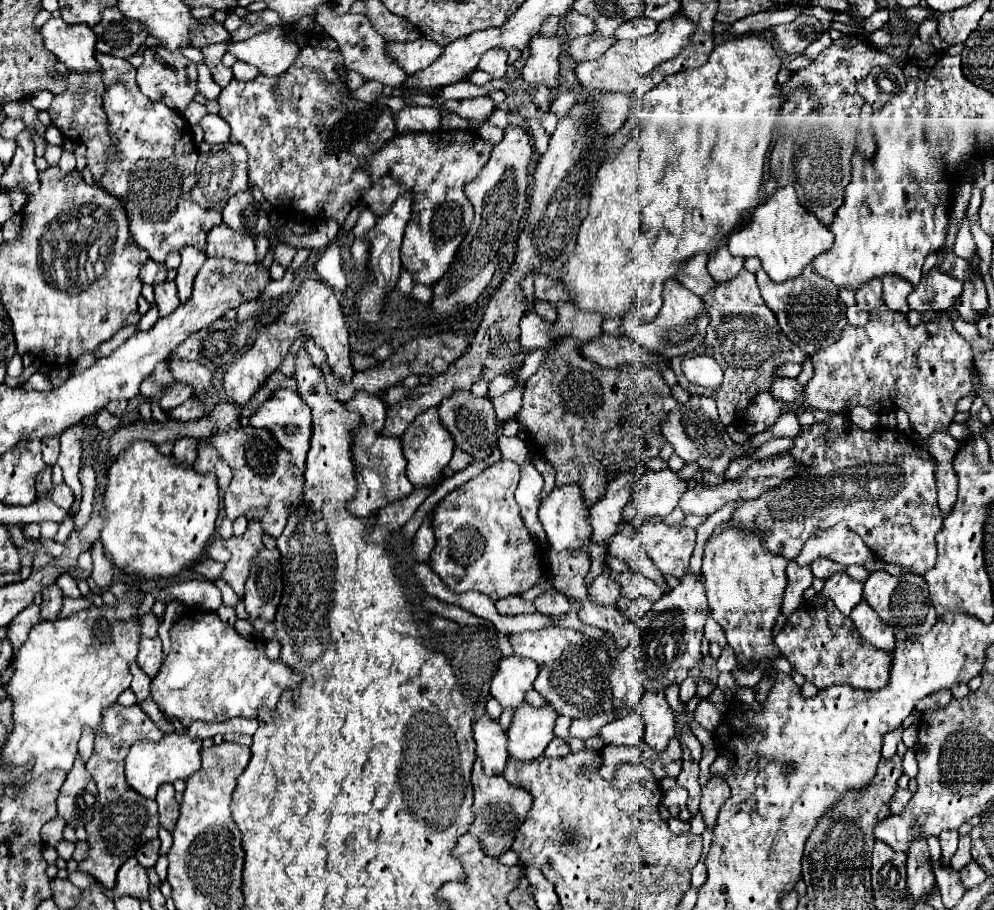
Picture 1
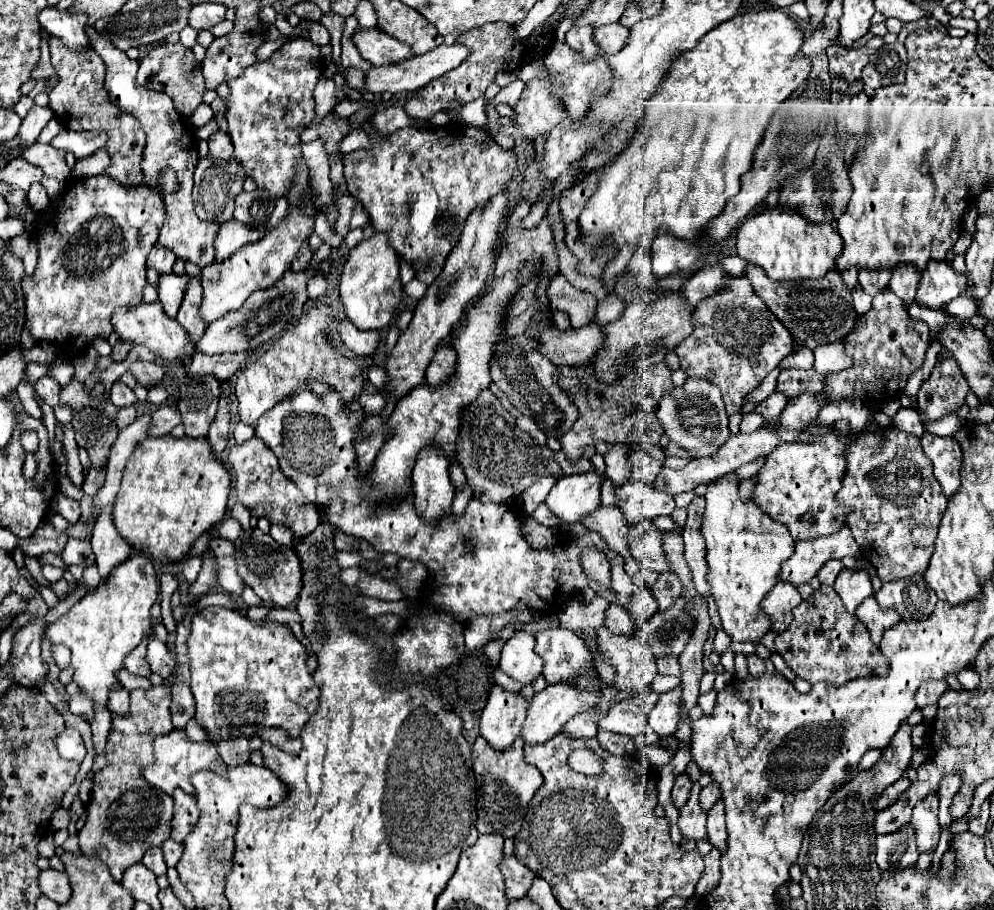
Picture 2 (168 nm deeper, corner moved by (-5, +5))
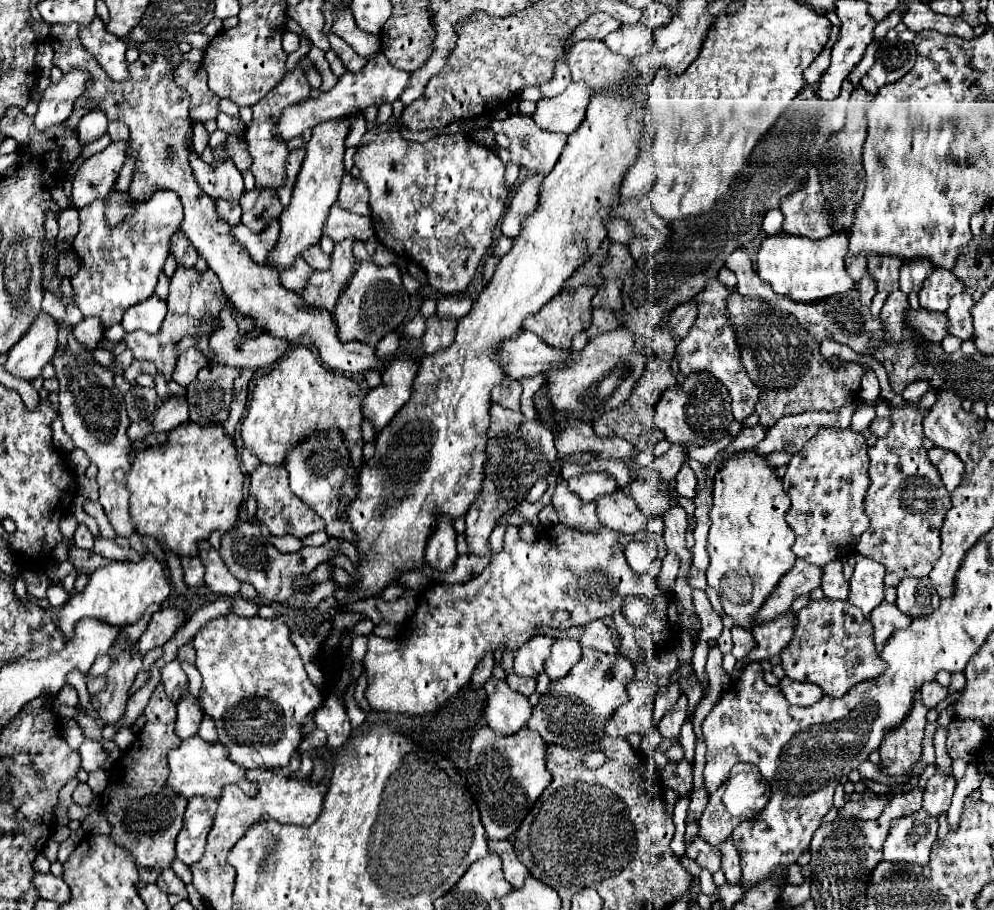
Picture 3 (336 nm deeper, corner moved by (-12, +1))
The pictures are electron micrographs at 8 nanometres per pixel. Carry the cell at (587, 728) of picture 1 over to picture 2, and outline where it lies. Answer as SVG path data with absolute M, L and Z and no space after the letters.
M650 691L648 695L640 695L634 699L624 699L616 703L608 715L600 721L600 729L622 733L636 737L648 725L648 715L658 701L658 693Z

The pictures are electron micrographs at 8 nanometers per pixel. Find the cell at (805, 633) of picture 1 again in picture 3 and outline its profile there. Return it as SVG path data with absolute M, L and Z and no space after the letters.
M827 597L809 601L809 605L797 613L795 635L779 657L787 677L815 683L823 693L833 697L843 697L855 683L875 679L887 669L887 663L879 659L875 649L871 621L849 601L831 601Z

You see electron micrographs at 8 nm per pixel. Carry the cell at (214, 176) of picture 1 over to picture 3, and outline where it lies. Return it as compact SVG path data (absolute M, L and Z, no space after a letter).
M215 199L215 209L217 209L217 215L219 219L227 221L231 227L233 225L239 225L241 221L241 207L239 207L239 201L235 199Z

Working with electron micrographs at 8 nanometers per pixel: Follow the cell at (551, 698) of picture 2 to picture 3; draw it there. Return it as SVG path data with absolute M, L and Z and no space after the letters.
M583 647L579 663L567 673L567 677L553 681L549 691L543 693L539 705L533 709L527 727L537 731L541 739L549 743L561 743L563 747L585 745L603 737L603 723L623 703L627 703L625 683L633 677L635 667L631 661L619 655L607 655L603 651Z

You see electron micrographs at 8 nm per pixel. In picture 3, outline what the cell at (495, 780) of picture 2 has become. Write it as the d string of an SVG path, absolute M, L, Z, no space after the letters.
M483 727L473 735L467 785L479 807L481 823L489 839L507 839L515 835L543 789L551 783L551 773L545 767L545 747L543 739L527 727L507 737L489 727Z

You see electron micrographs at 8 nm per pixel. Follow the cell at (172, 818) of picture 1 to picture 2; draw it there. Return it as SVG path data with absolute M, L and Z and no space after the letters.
M182 789L174 791L174 819L172 819L172 835L176 843L184 843L186 835L194 829L200 819L200 809L196 807L196 797L184 793Z

